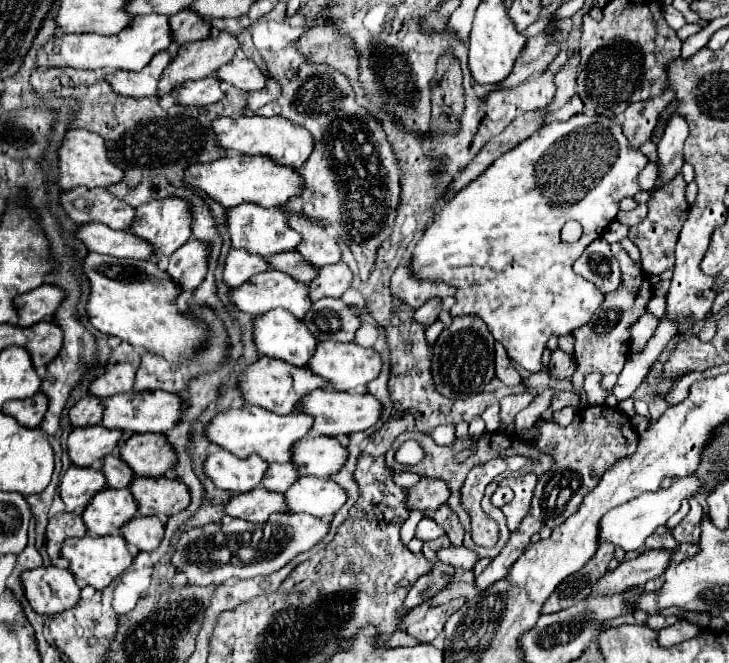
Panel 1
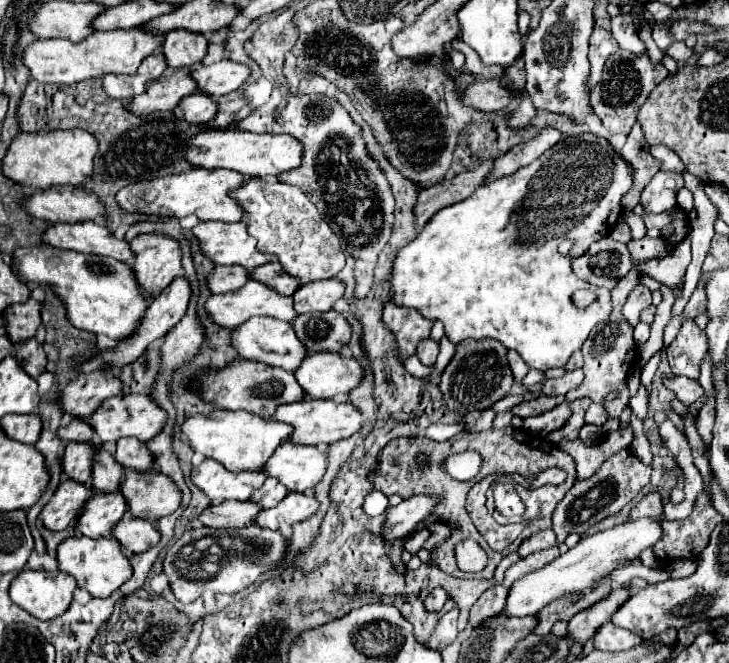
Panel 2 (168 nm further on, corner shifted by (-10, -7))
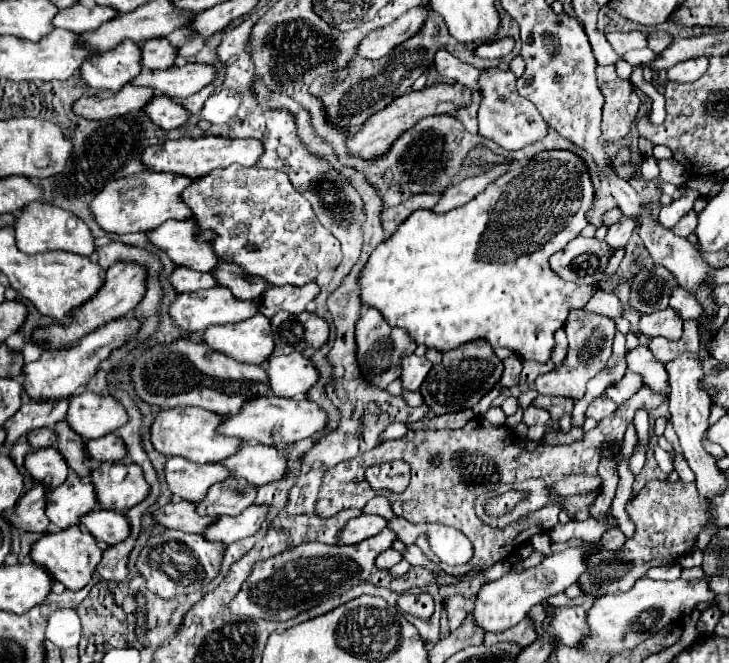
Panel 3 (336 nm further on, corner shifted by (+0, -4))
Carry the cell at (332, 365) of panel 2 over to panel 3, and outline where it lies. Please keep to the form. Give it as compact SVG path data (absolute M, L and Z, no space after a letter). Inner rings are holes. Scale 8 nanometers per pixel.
M300 352L272 354L266 360L264 370L268 372L270 392L282 398L304 398L318 380L314 364Z

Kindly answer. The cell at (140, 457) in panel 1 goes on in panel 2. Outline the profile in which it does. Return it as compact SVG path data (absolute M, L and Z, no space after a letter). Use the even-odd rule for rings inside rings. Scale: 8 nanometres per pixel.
M118 439L116 447L116 461L124 469L136 469L136 471L154 471L154 457L150 455L150 449L146 443L140 443L138 439Z

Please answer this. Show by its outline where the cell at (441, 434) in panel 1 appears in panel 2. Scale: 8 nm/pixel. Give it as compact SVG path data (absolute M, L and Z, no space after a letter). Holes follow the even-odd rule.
M430 425L426 435L438 443L444 443L444 441L452 439L454 435L458 435L460 431L464 431L464 427L460 427L460 425Z

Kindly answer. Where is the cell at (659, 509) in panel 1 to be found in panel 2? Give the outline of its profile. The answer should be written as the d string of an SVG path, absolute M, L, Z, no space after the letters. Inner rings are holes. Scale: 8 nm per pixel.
M664 515L642 517L642 519L624 521L624 523L616 525L616 527L606 529L606 531L582 537L580 543L576 547L572 547L568 553L556 557L546 567L542 567L538 571L532 571L532 573L524 575L522 579L518 579L512 585L510 593L508 593L508 601L506 601L504 611L508 615L512 615L512 617L534 615L554 599L558 599L558 597L562 597L566 593L582 591L582 589L594 585L596 581L606 577L610 571L614 571L622 561L638 559L644 549L654 547L658 537L662 537L662 533L664 533L664 527L662 527L664 521L666 521Z

